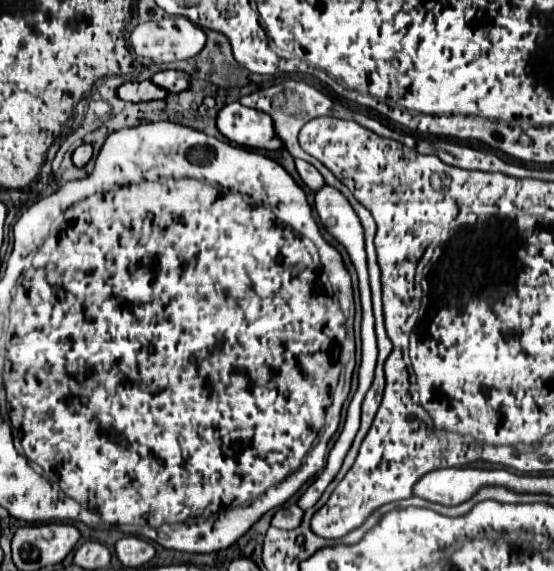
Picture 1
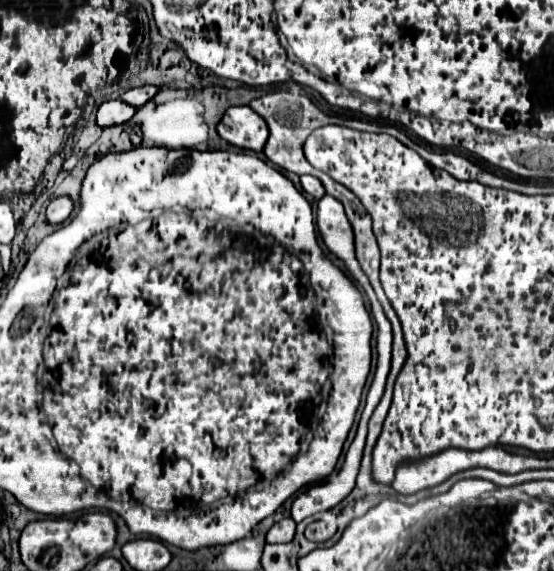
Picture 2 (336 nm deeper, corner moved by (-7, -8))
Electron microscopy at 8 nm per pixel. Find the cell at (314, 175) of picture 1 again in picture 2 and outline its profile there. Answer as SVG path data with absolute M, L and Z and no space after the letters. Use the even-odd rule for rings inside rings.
M300 176L300 182L302 182L302 188L314 198L322 198L326 194L322 182L318 178L314 178L314 176Z

